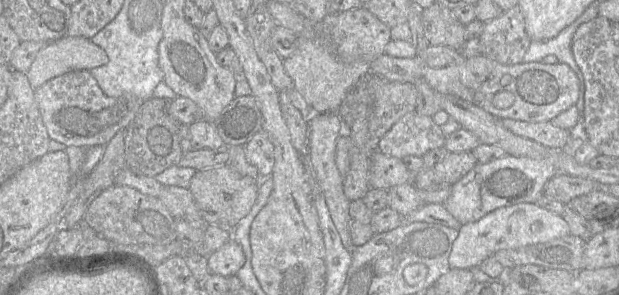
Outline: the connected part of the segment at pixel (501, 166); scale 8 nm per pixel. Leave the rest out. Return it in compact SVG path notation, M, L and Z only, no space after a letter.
M507 154L488 163L478 163L452 185L444 206L461 225L475 222L500 207L537 203L544 193L545 184L557 173L557 169L550 161Z

